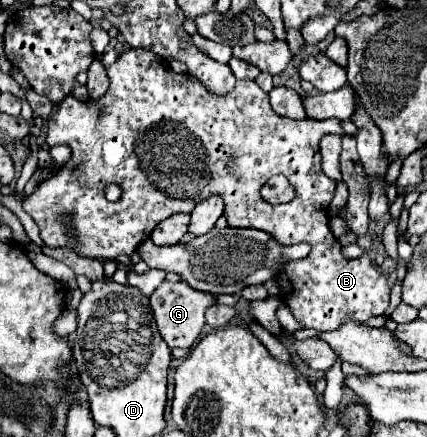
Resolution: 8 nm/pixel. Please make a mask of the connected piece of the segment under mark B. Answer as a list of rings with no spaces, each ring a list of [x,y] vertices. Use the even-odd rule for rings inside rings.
[[[135,48],[125,50],[125,52],[117,58],[117,62],[113,62],[113,64],[107,68],[107,74],[109,74],[111,86],[109,86],[107,94],[105,94],[101,100],[97,100],[97,102],[81,102],[81,100],[77,100],[77,98],[73,98],[73,96],[69,94],[69,96],[65,96],[65,98],[57,104],[55,112],[53,112],[51,118],[47,120],[47,128],[49,128],[49,132],[47,132],[47,142],[49,142],[49,146],[67,144],[67,146],[71,146],[71,150],[73,150],[71,160],[69,160],[63,168],[59,168],[59,172],[53,174],[53,178],[45,180],[45,184],[39,184],[39,186],[35,188],[35,192],[23,200],[23,210],[35,220],[35,224],[39,226],[39,236],[41,236],[41,240],[43,240],[47,246],[53,246],[53,248],[55,248],[55,246],[69,246],[69,248],[73,248],[75,252],[79,252],[81,256],[85,256],[85,258],[97,258],[97,260],[115,260],[119,254],[131,256],[131,254],[133,254],[133,248],[137,248],[137,244],[141,244],[141,240],[145,240],[145,236],[149,236],[149,234],[153,232],[153,228],[155,228],[161,220],[165,220],[165,218],[169,218],[169,216],[173,216],[173,214],[179,214],[179,212],[185,212],[185,214],[187,214],[187,212],[191,212],[201,200],[205,200],[209,194],[219,194],[219,196],[225,200],[225,218],[227,218],[227,224],[229,224],[231,228],[255,228],[255,230],[263,230],[263,232],[267,232],[277,244],[283,244],[283,246],[291,246],[291,244],[297,244],[297,242],[307,242],[307,244],[311,244],[311,252],[309,252],[307,258],[303,258],[303,260],[293,260],[293,262],[285,262],[285,264],[281,266],[279,274],[277,274],[277,282],[279,282],[279,290],[281,290],[281,292],[279,292],[279,298],[291,308],[291,312],[295,314],[295,318],[297,318],[303,326],[307,326],[307,328],[317,328],[317,330],[321,330],[321,332],[331,332],[331,330],[341,328],[343,322],[345,322],[347,318],[365,322],[365,320],[369,320],[369,318],[379,316],[379,314],[385,312],[385,308],[389,306],[389,284],[387,284],[385,274],[379,272],[379,270],[373,266],[373,262],[371,262],[371,258],[369,258],[367,254],[363,254],[363,256],[359,256],[359,258],[345,258],[343,252],[341,252],[339,240],[337,240],[337,238],[333,236],[333,232],[329,230],[329,212],[327,212],[327,208],[329,208],[329,202],[331,202],[331,198],[333,198],[333,194],[335,194],[335,182],[333,182],[331,178],[327,178],[327,176],[323,174],[323,170],[321,170],[319,140],[321,140],[325,134],[345,134],[343,128],[341,128],[341,122],[337,122],[337,120],[333,120],[333,118],[331,118],[331,120],[311,120],[311,118],[305,118],[305,120],[285,120],[283,116],[277,116],[277,114],[271,110],[267,92],[263,92],[253,80],[237,80],[237,86],[235,86],[233,92],[229,92],[229,94],[223,94],[223,96],[211,94],[195,76],[189,76],[189,74],[175,74],[175,72],[169,68],[169,64],[167,64],[165,60],[161,60],[161,56],[157,56],[157,54],[149,52],[149,50],[135,50]],[[273,174],[283,174],[283,176],[289,180],[289,184],[295,188],[295,198],[293,198],[291,202],[279,204],[279,206],[271,206],[271,204],[267,204],[267,202],[261,198],[259,190],[261,190],[261,186],[263,186]],[[107,184],[117,184],[117,186],[121,186],[123,194],[121,194],[119,202],[109,202],[109,200],[105,198],[103,188],[105,188]],[[63,214],[71,214],[71,216],[73,216],[71,228],[73,228],[75,234],[77,234],[77,242],[71,242],[71,240],[69,240],[69,236],[67,236],[67,226],[61,224],[61,216],[63,216]]]

